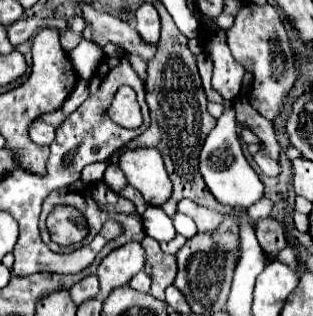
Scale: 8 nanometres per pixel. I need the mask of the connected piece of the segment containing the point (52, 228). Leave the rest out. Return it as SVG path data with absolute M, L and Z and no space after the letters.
M58 205L53 213L47 217L47 229L51 233L51 241L57 245L77 245L88 234L88 228L79 229L75 223L71 223L71 206Z

